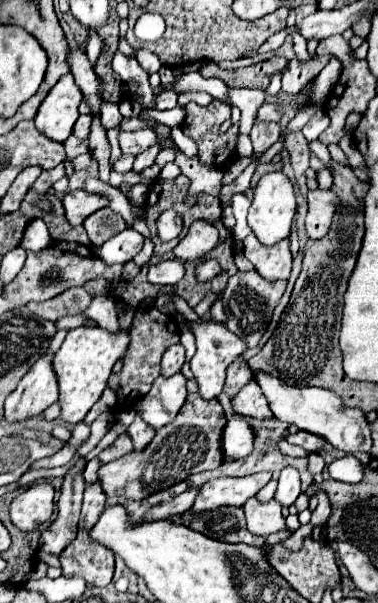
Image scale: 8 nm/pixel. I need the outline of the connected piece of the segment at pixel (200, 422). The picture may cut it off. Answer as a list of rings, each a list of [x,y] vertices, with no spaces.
[[[189,393],[181,413],[165,429],[157,429],[153,441],[143,453],[129,453],[113,463],[101,465],[97,479],[107,497],[123,495],[133,501],[147,499],[149,495],[163,491],[179,481],[185,481],[189,475],[217,469],[223,461],[221,451],[221,433],[227,419],[217,399],[203,399],[199,393]]]

